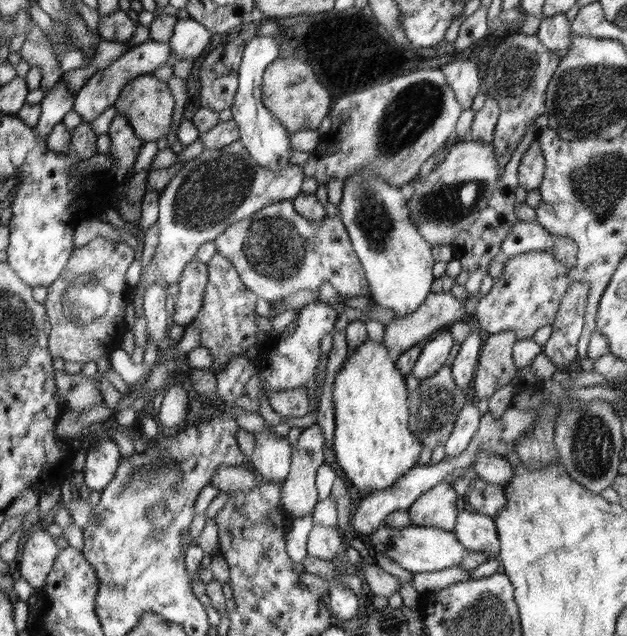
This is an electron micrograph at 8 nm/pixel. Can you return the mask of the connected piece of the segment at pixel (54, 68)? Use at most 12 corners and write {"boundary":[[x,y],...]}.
{"boundary":[[37,25],[19,53],[40,69],[46,95],[63,75],[51,41]]}

